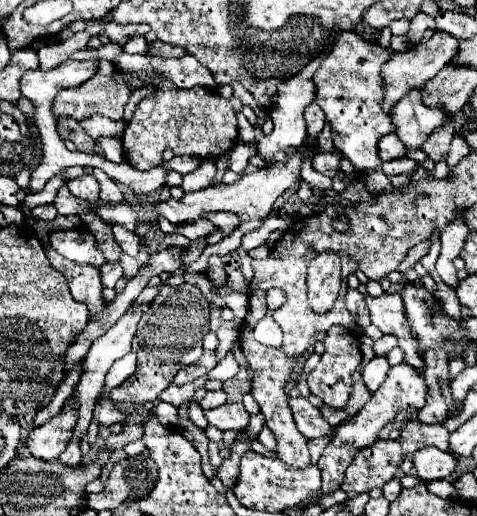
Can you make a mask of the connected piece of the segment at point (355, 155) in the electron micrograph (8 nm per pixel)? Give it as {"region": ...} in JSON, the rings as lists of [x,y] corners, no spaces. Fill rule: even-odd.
{"region":[[[344,31],[336,39],[332,51],[322,59],[322,65],[314,75],[314,83],[318,87],[314,101],[322,107],[326,119],[332,123],[334,147],[342,151],[358,171],[382,167],[378,157],[378,139],[394,131],[390,115],[386,115],[380,107],[384,89],[380,87],[380,67],[392,55],[394,53],[390,49],[364,39],[354,31]]]}

